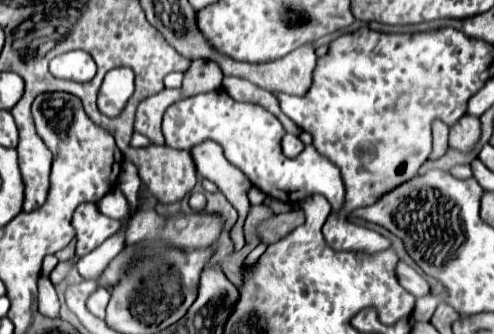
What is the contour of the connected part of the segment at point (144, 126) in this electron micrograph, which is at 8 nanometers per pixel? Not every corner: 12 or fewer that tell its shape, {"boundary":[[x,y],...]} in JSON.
{"boundary":[[163,89],[137,107],[135,131],[161,145],[161,117],[185,99],[183,89]]}

